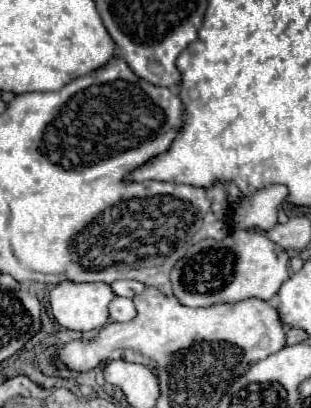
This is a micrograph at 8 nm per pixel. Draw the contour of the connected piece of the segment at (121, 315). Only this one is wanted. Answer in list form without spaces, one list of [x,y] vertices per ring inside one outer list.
[[[115,297],[109,305],[109,313],[113,321],[131,321],[135,317],[135,305],[133,299],[127,297]]]

